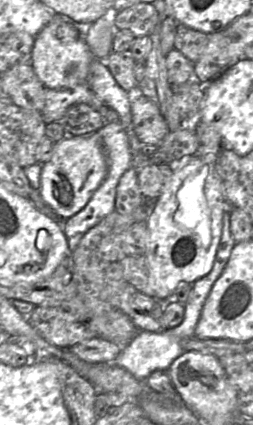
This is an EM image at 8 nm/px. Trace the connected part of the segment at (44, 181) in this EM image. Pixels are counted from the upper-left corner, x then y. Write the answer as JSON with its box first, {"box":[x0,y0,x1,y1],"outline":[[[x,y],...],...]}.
{"box":[39,134,107,219],"outline":[[[98,134],[66,136],[56,142],[51,158],[42,165],[39,193],[62,219],[81,211],[107,175],[107,162]]]}

